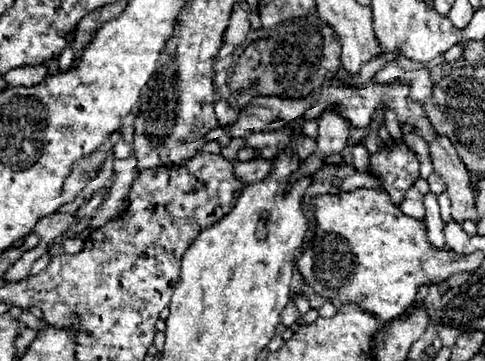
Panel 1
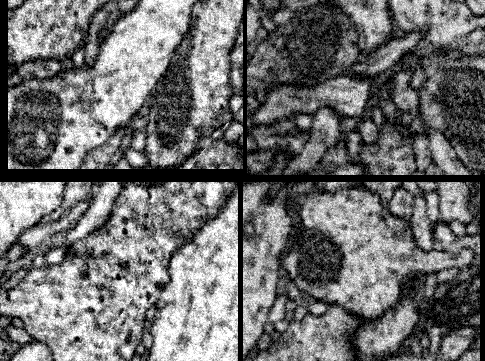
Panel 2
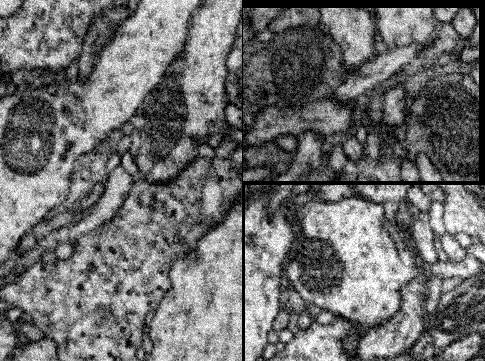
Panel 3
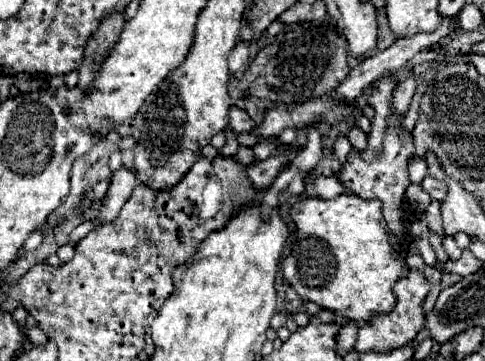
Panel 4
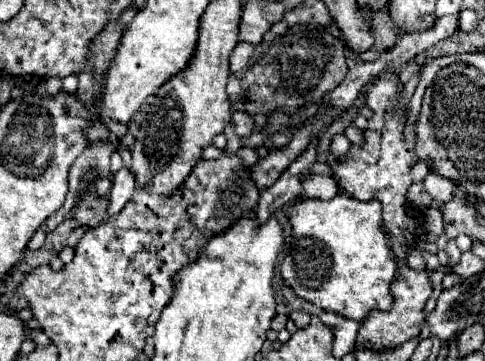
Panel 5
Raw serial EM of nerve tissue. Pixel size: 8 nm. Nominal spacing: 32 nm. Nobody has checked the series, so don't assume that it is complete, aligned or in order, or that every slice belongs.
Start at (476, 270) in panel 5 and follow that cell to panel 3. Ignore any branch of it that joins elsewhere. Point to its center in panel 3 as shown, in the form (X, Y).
(351, 261)

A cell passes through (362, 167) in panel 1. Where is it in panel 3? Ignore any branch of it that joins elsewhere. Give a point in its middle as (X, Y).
(337, 159)

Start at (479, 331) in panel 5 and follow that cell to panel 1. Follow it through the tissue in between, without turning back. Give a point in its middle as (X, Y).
(468, 344)

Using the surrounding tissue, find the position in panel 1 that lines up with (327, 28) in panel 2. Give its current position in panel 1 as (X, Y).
(309, 43)

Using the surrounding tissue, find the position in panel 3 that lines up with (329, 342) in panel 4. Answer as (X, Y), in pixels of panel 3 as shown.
(331, 346)

